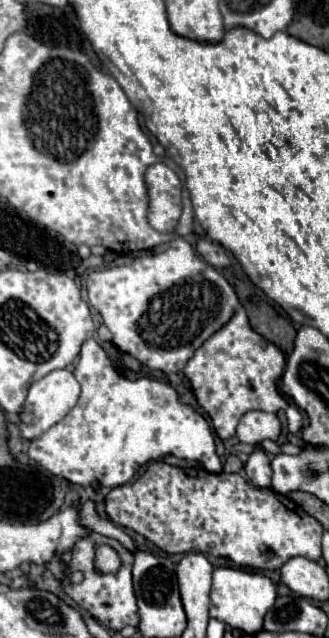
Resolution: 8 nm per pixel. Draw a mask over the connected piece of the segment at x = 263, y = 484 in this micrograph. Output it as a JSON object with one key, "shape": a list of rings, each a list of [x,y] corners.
{"shape":[[[255,448],[255,452],[249,456],[249,460],[245,464],[245,474],[249,476],[251,486],[255,486],[259,490],[269,490],[271,488],[269,456],[261,448]]]}

